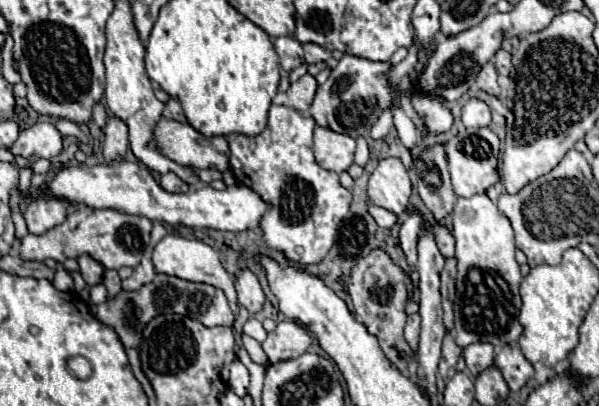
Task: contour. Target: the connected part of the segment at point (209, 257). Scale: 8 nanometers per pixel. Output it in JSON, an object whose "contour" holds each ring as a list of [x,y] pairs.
{"contour":[[[171,233],[171,235],[163,237],[155,245],[155,249],[153,249],[153,265],[155,265],[157,273],[165,273],[165,275],[173,275],[173,277],[187,279],[187,281],[197,281],[197,283],[209,283],[209,285],[215,285],[215,287],[223,289],[227,299],[229,299],[231,309],[233,311],[239,309],[237,293],[235,293],[235,287],[233,287],[233,279],[223,269],[223,265],[219,261],[219,255],[207,243],[203,243],[199,239],[187,239],[187,237],[181,237],[177,233]]]}

